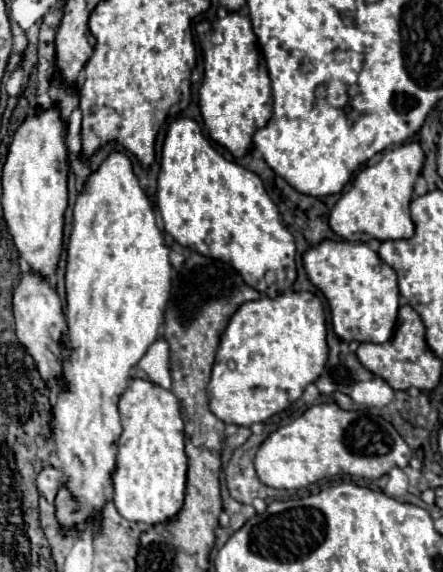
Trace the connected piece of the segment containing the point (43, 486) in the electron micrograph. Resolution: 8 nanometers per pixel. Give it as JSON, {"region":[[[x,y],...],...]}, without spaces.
{"region":[[[44,467],[36,477],[36,487],[46,497],[48,503],[54,503],[58,487],[62,483],[64,483],[64,475],[60,469],[54,469],[54,467]]]}

